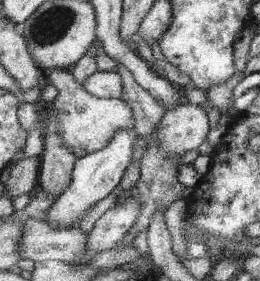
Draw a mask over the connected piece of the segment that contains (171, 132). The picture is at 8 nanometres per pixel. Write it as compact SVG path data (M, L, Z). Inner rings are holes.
M198 104L178 105L173 109L166 110L159 123L157 144L166 157L182 157L187 151L199 148L207 139L210 132L207 112Z

